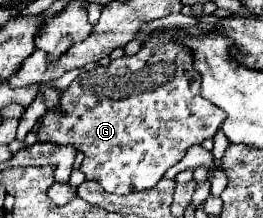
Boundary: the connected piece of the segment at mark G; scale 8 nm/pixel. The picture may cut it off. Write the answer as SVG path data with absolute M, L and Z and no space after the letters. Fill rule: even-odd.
M160 31L152 33L136 55L122 55L108 65L92 67L74 79L70 87L62 91L62 111L48 111L38 121L38 141L52 141L60 147L74 147L84 153L82 173L90 181L98 181L106 191L124 195L132 191L152 189L164 173L176 165L190 145L202 143L214 137L224 121L224 113L200 95L201 79L193 69L190 47L178 43L180 37L188 37L186 31Z

